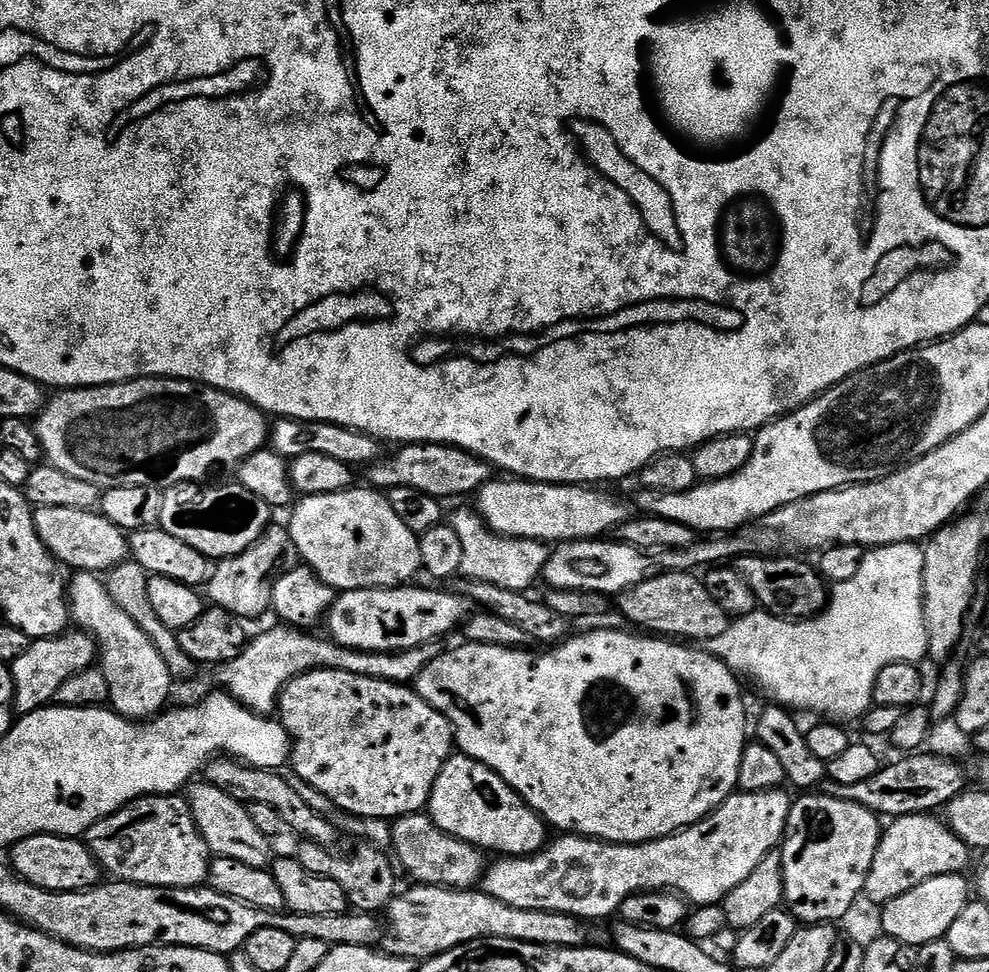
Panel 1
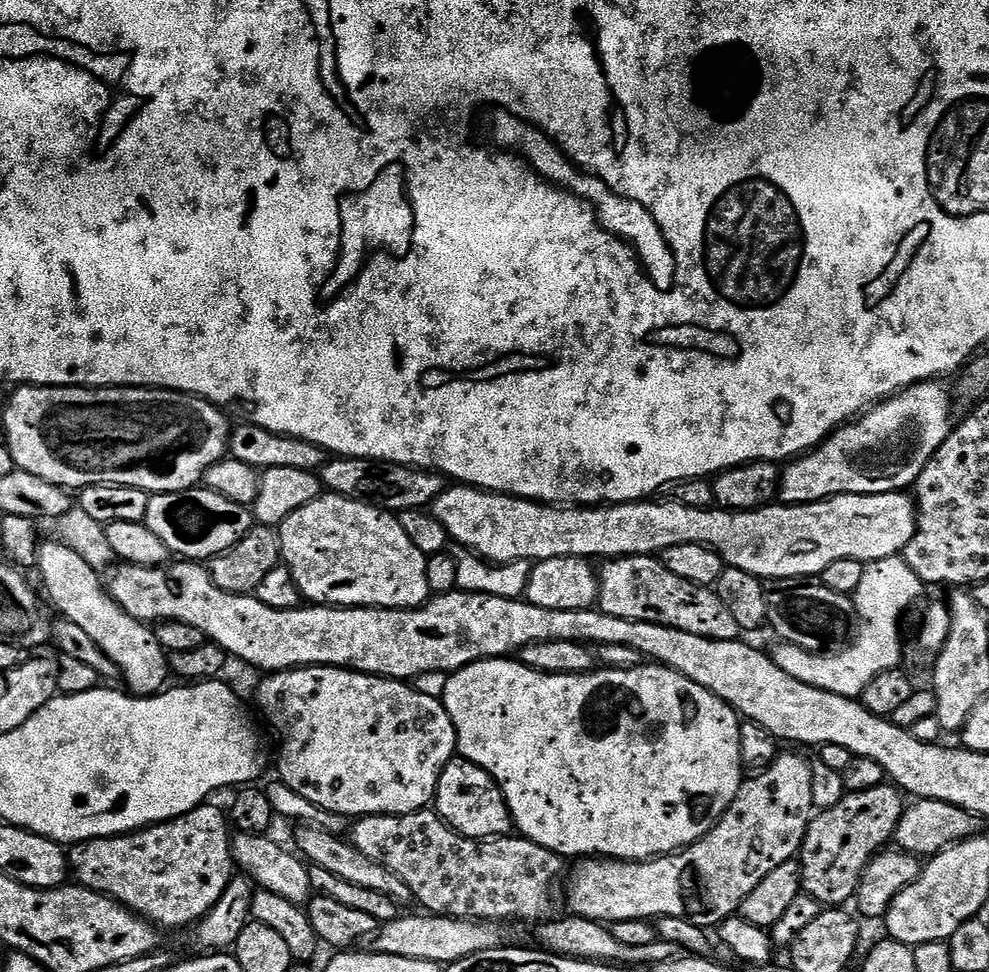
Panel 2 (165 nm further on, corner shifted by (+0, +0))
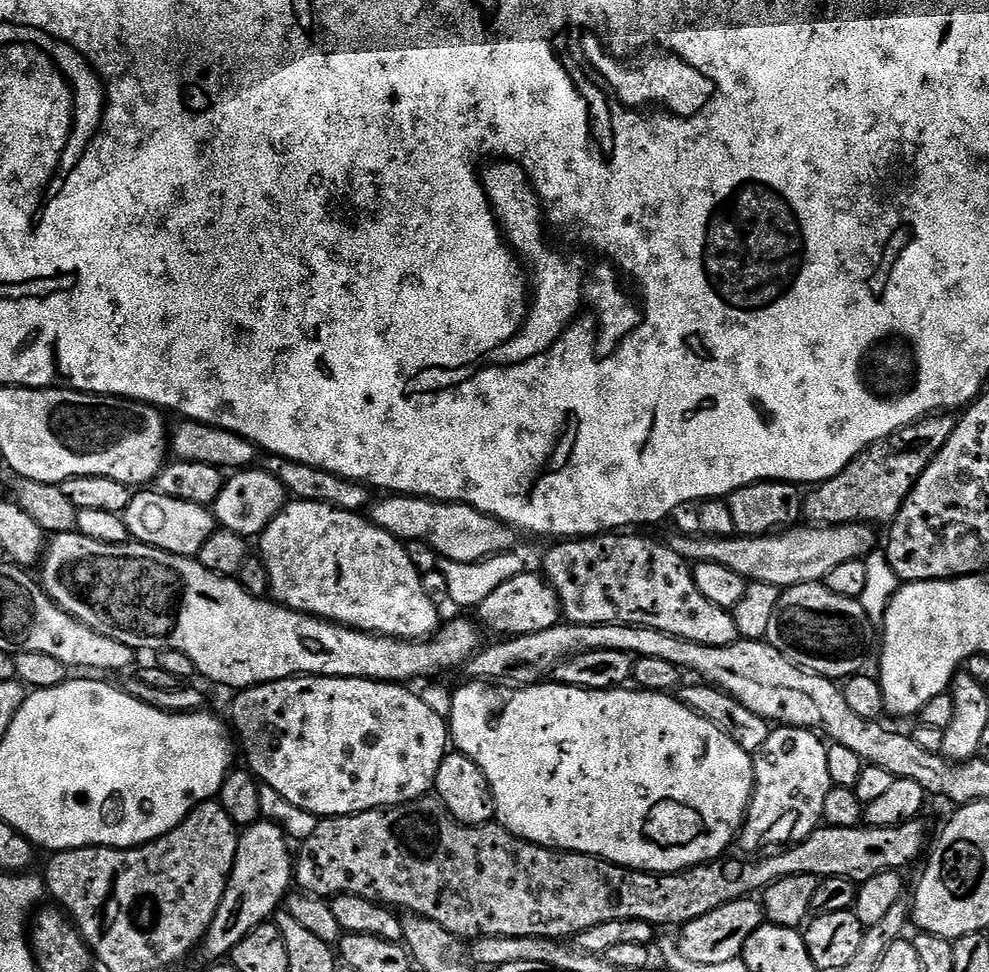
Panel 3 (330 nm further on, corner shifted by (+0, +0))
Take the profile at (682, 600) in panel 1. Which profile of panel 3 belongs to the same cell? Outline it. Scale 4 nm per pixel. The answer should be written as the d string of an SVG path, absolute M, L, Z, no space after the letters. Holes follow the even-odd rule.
M601 534L583 538L564 538L544 556L542 575L560 599L563 619L570 624L633 624L662 630L695 644L726 646L738 637L734 618L727 608L714 606L694 584L693 565L675 552L669 543L662 544L648 536L632 534Z

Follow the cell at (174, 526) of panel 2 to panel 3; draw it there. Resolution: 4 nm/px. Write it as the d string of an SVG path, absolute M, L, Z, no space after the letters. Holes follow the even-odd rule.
M140 490L133 495L130 506L123 512L124 524L133 541L149 544L163 552L189 558L199 557L206 538L214 534L218 527L211 507L178 498L163 496L155 490Z

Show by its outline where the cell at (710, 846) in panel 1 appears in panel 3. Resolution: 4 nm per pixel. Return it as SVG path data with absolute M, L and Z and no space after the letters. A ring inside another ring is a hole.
M773 727L762 750L754 754L752 769L756 784L752 787L748 819L740 829L739 847L744 847L748 854L759 853L771 836L780 836L781 845L791 846L821 827L826 794L834 786L826 766L827 753L828 744L811 728Z

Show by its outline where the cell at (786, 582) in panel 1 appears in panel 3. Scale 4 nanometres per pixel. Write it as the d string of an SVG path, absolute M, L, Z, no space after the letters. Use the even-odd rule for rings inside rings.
M813 582L781 591L766 640L800 668L843 682L865 671L864 663L872 652L872 631L874 625L860 600L841 598L824 583Z

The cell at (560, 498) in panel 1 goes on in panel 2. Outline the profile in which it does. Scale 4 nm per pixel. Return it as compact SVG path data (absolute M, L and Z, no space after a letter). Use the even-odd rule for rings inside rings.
M457 483L445 487L442 495L430 506L430 511L434 518L438 518L438 522L442 522L442 526L446 526L449 541L493 564L509 564L519 560L539 562L563 556L656 556L670 546L697 544L719 552L727 567L746 570L746 574L754 574L765 582L816 578L826 570L826 566L830 566L830 562L838 562L838 558L871 562L900 556L910 538L914 538L916 529L916 505L913 497L904 492L873 496L831 496L816 504L773 502L763 508L751 508L749 512L733 512L715 506L695 508L675 502L659 504L658 501L649 498L629 504L557 506Z

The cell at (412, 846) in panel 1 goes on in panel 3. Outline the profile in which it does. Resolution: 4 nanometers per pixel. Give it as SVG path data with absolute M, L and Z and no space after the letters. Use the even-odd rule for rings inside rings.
M421 798L412 800L408 804L399 804L397 808L375 808L369 812L359 812L357 816L329 816L321 819L310 838L306 838L298 848L298 855L294 860L294 884L301 893L317 898L331 898L341 896L342 894L354 894L367 900L377 901L385 906L391 906L396 910L404 912L413 912L419 916L430 918L430 922L438 922L438 926L446 926L450 934L460 937L465 942L480 941L485 936L536 936L544 937L548 940L563 941L566 937L575 938L584 932L590 926L602 926L602 922L614 922L615 920L637 920L638 922L650 922L654 926L660 924L676 924L683 926L691 922L694 918L702 918L702 914L710 914L710 910L718 910L718 906L726 906L726 902L745 899L749 894L759 893L761 890L768 888L778 878L790 878L794 874L810 874L817 878L825 876L841 876L847 880L853 880L857 886L866 883L874 874L883 872L900 872L904 870L907 864L912 864L920 855L923 857L924 843L928 840L928 832L924 829L923 819L917 818L907 820L894 826L885 828L874 828L871 826L857 826L855 828L829 828L821 826L809 834L805 840L785 847L784 852L777 856L764 856L759 858L748 858L743 864L740 860L728 860L721 858L713 860L711 864L699 864L697 868L685 870L683 872L670 872L667 874L657 874L654 872L637 872L634 868L623 868L617 864L612 864L609 860L603 860L590 854L581 852L566 852L555 848L544 848L540 844L532 844L529 840L521 840L512 832L507 832L498 822L491 824L460 824L448 815L444 808L444 803L438 798Z

